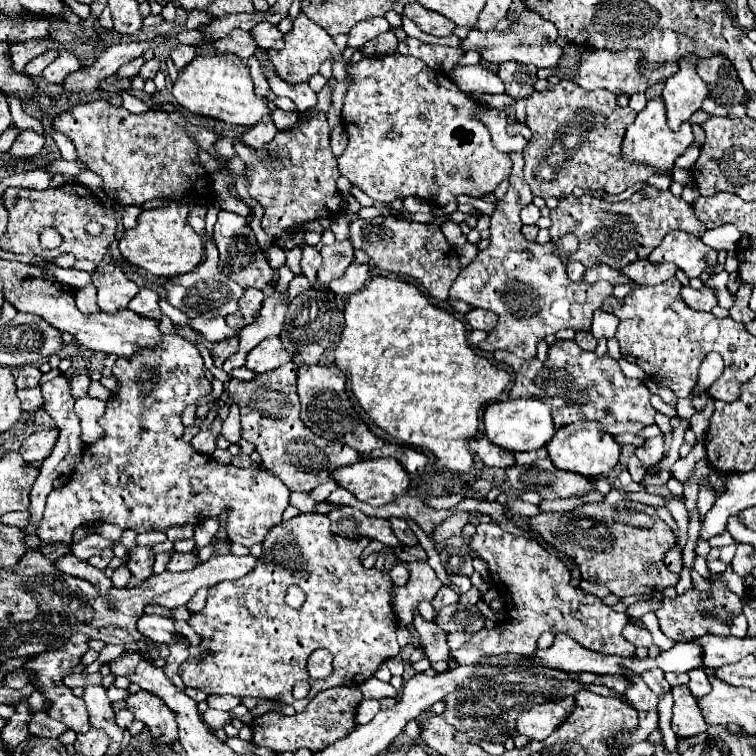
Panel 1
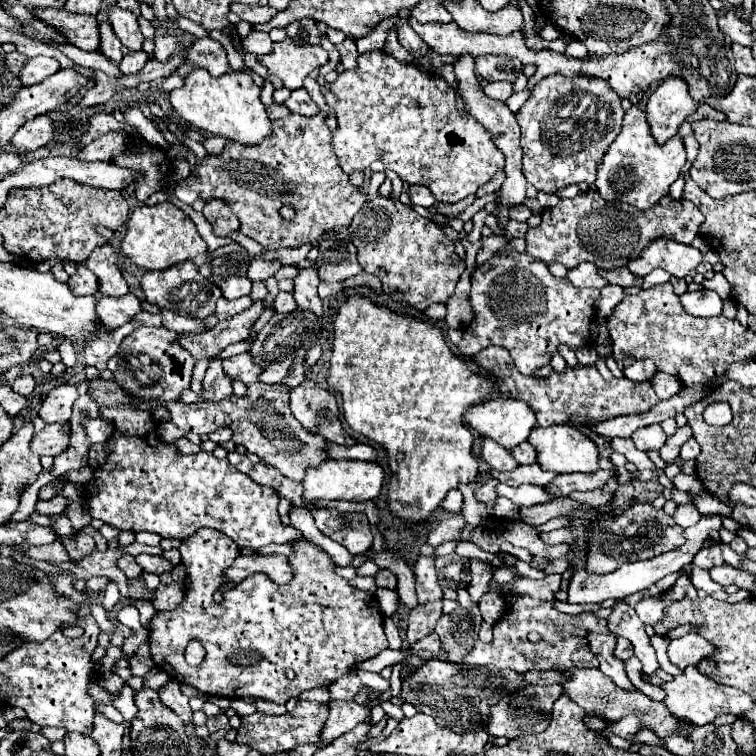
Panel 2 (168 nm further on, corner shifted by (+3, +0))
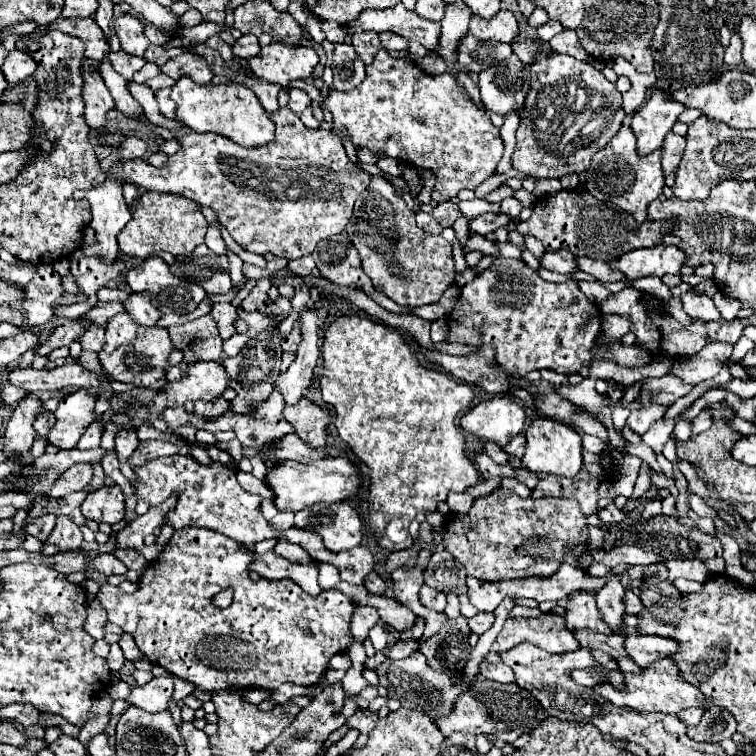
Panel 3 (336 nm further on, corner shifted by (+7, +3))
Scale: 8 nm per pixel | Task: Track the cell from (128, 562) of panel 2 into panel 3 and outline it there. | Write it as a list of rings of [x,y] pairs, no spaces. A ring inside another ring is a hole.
[[[99,553],[99,555],[95,555],[89,565],[91,565],[95,571],[103,573],[103,575],[125,575],[125,573],[129,571],[129,569],[127,569],[121,561],[117,561],[111,553]]]

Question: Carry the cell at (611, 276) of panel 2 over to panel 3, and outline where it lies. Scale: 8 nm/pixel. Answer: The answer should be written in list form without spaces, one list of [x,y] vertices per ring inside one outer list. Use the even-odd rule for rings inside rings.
[[[577,257],[577,269],[593,275],[597,281],[623,281],[625,275],[613,271],[605,261],[593,261],[589,257]]]

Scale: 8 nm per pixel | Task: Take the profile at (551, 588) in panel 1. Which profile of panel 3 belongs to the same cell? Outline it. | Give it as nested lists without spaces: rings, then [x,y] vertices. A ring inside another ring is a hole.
[[[543,613],[537,619],[531,619],[531,617],[507,619],[495,643],[491,645],[491,653],[487,653],[485,659],[489,663],[499,663],[501,659],[497,657],[497,653],[511,649],[513,645],[519,645],[523,641],[529,641],[545,649],[547,653],[567,653],[567,651],[579,649],[577,639],[565,627],[565,621],[553,613]]]

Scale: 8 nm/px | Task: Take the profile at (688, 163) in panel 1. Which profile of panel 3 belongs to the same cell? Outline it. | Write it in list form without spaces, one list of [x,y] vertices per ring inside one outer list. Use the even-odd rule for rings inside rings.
[[[669,133],[665,137],[663,147],[661,147],[661,153],[663,153],[663,175],[665,177],[669,177],[679,167],[679,161],[683,157],[683,149],[685,149],[685,137],[675,135],[675,133]]]

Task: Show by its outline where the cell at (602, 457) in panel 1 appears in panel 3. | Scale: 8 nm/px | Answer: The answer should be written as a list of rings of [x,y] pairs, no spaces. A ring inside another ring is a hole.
[[[537,417],[525,431],[527,437],[527,449],[521,459],[521,463],[535,473],[553,473],[553,475],[563,475],[563,477],[575,477],[583,465],[581,461],[581,437],[579,433],[561,421],[547,419],[547,417]]]

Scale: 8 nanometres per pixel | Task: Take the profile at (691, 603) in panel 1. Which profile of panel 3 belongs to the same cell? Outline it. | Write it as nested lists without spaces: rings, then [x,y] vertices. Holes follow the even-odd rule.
[[[625,591],[623,603],[625,603],[625,613],[629,613],[629,615],[637,615],[637,613],[643,609],[639,597],[637,597],[633,591]]]

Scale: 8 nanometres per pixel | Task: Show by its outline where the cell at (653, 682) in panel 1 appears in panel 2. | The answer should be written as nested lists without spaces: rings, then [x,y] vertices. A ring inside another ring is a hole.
[[[621,600],[613,606],[613,612],[609,616],[609,630],[615,636],[623,636],[633,644],[635,656],[643,664],[643,674],[649,676],[655,670],[659,670],[655,648],[649,642],[649,636],[645,632],[645,624],[641,624],[639,616],[635,614],[635,610],[631,606],[623,604]]]

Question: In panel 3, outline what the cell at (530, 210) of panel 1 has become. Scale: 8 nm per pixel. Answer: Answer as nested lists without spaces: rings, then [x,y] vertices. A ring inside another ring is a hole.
[[[503,199],[503,201],[501,201],[501,211],[503,211],[505,215],[513,217],[513,219],[519,217],[521,209],[523,209],[523,205],[521,205],[517,199]]]

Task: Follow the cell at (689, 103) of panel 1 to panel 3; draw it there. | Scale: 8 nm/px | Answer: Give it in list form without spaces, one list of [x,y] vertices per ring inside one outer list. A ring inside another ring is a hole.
[[[653,91],[649,101],[631,119],[631,131],[637,137],[637,155],[649,155],[659,149],[683,109],[681,103],[669,97],[669,91]]]

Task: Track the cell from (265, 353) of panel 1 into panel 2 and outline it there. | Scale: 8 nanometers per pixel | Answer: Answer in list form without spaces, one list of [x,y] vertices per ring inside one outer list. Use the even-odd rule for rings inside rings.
[[[243,352],[225,362],[225,370],[233,380],[241,380],[245,384],[259,382],[259,376],[265,372],[265,366],[257,364],[251,352]]]

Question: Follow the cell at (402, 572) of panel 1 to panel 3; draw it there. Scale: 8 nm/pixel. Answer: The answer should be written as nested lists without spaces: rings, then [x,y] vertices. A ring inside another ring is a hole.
[[[373,571],[373,573],[369,573],[367,577],[365,577],[365,583],[363,583],[365,587],[367,587],[367,591],[369,593],[373,593],[373,595],[383,595],[383,593],[387,593],[387,585],[385,585],[385,581]]]

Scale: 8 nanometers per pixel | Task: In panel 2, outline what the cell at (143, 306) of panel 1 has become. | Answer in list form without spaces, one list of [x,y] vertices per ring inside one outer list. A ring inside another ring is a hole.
[[[127,292],[121,298],[99,298],[97,304],[97,314],[101,316],[101,320],[105,320],[105,324],[109,324],[109,328],[119,328],[127,322],[133,320],[133,316],[141,314],[141,298],[137,298],[133,292]]]

